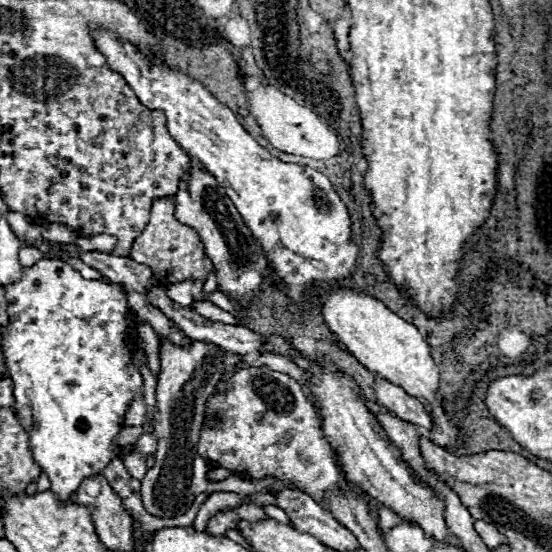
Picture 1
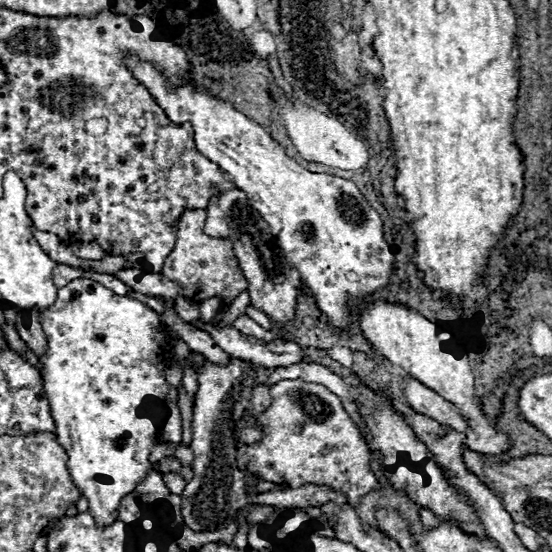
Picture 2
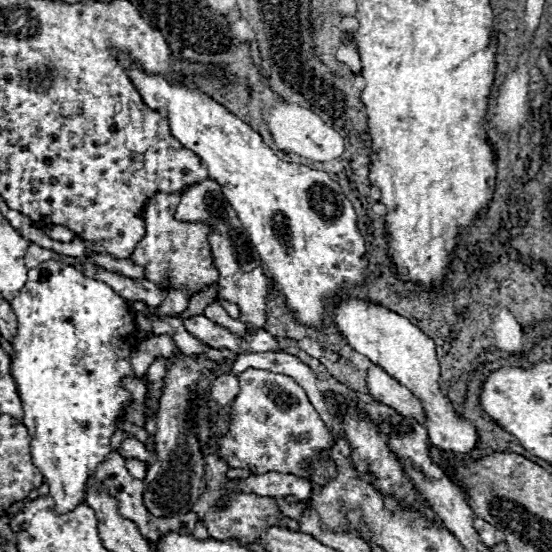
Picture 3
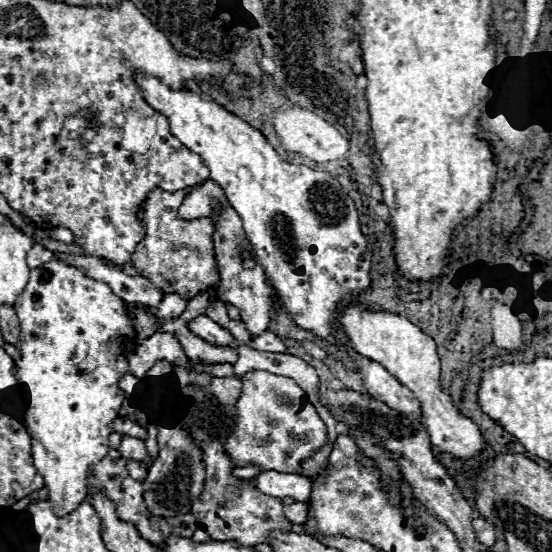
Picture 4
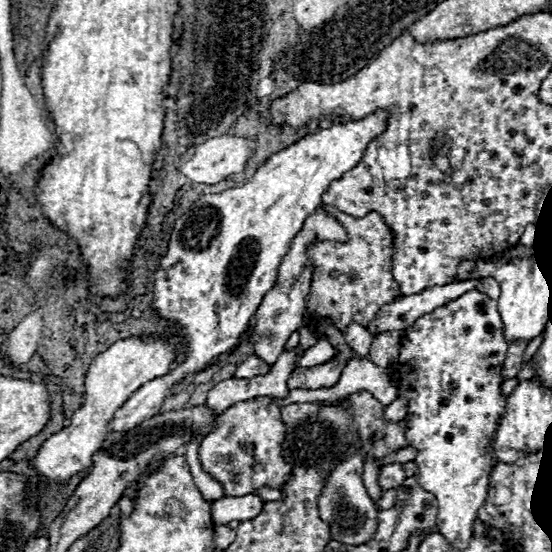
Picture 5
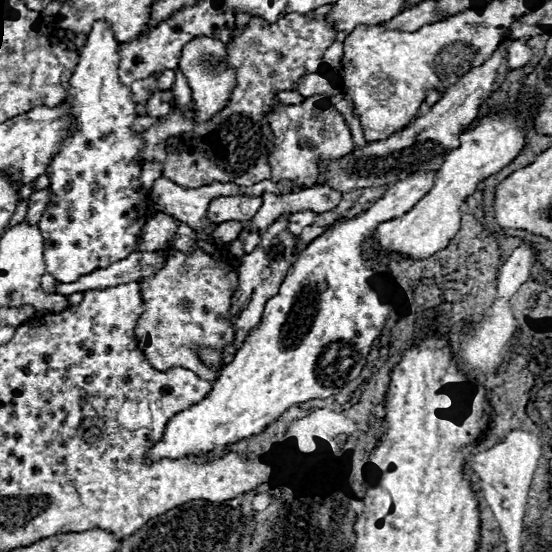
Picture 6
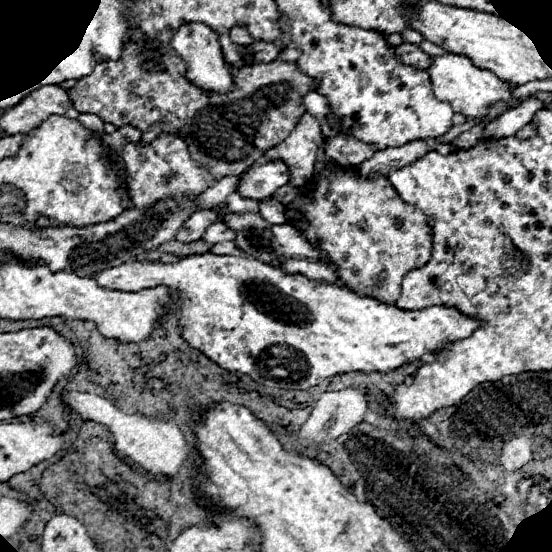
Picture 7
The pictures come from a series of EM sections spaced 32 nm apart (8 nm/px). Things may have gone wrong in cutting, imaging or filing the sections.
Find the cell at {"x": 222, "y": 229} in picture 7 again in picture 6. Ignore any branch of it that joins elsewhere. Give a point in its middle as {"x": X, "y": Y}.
{"x": 298, "y": 220}

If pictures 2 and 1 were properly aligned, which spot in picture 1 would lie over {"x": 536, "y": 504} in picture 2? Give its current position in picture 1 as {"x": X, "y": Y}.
{"x": 497, "y": 501}

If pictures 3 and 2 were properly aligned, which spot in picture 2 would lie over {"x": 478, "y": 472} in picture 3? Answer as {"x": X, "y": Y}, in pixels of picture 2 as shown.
{"x": 516, "y": 476}

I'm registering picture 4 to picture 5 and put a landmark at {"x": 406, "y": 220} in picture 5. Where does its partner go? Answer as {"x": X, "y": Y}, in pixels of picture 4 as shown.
{"x": 124, "y": 191}

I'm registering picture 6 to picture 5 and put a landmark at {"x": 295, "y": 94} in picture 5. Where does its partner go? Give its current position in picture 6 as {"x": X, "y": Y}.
{"x": 229, "y": 491}

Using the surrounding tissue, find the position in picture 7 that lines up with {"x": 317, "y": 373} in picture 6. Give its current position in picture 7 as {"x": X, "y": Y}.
{"x": 306, "y": 360}

